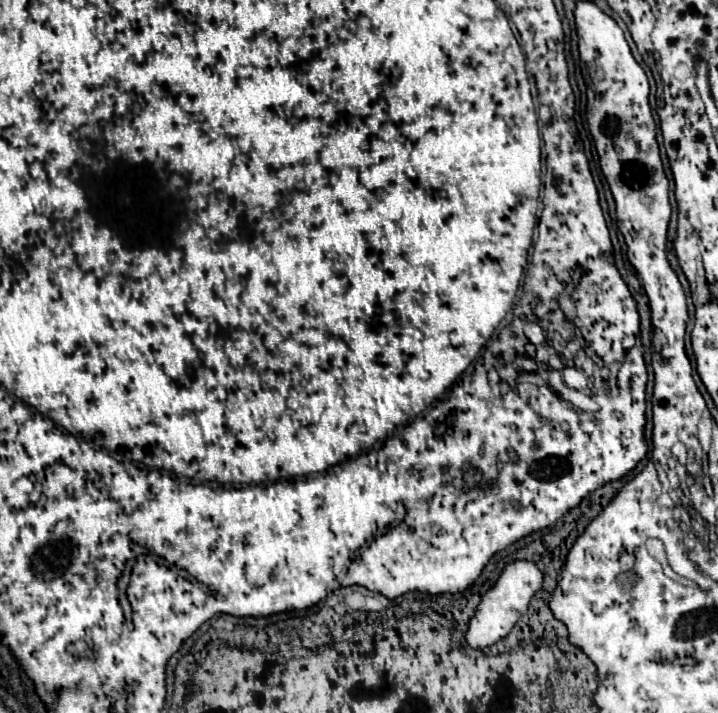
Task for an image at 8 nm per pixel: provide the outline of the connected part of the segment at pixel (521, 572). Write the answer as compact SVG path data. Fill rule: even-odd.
M516 560L508 566L504 566L500 578L496 580L496 584L492 588L488 588L486 596L482 596L474 616L470 618L468 630L466 630L466 642L472 648L482 648L482 646L490 646L490 644L498 642L500 638L504 638L514 628L520 614L528 610L528 602L538 592L540 584L542 584L542 572L538 570L538 566L534 562Z

